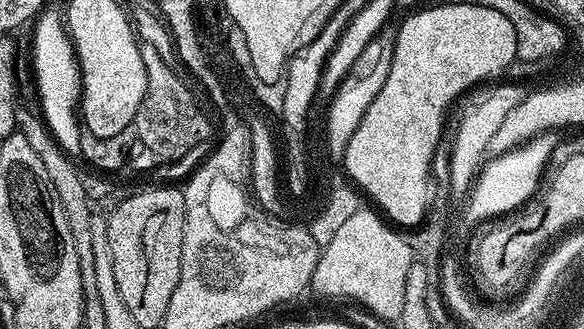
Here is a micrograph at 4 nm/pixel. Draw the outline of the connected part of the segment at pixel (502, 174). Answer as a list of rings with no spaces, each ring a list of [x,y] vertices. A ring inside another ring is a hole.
[[[552,131],[540,133],[530,138],[524,145],[519,145],[517,149],[512,149],[500,157],[493,157],[493,165],[468,197],[468,201],[472,204],[470,217],[483,218],[493,214],[498,218],[501,210],[508,210],[512,205],[520,208],[531,197],[537,196],[541,188],[540,176],[543,175],[544,168],[547,167],[548,160],[556,149],[556,137],[557,134]]]

